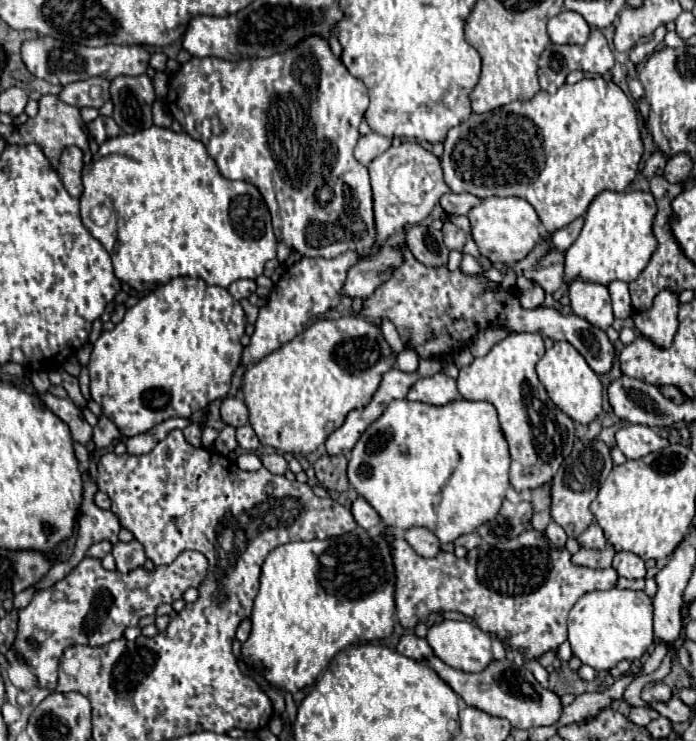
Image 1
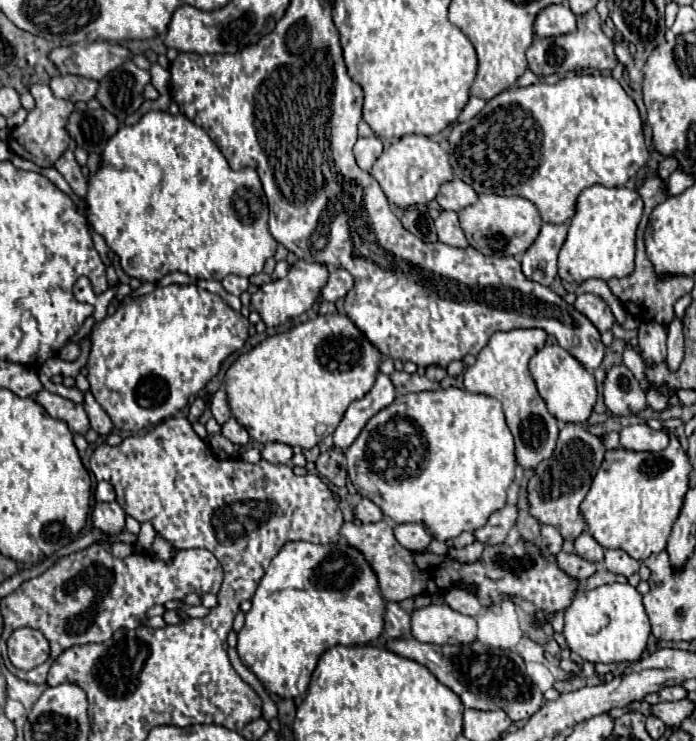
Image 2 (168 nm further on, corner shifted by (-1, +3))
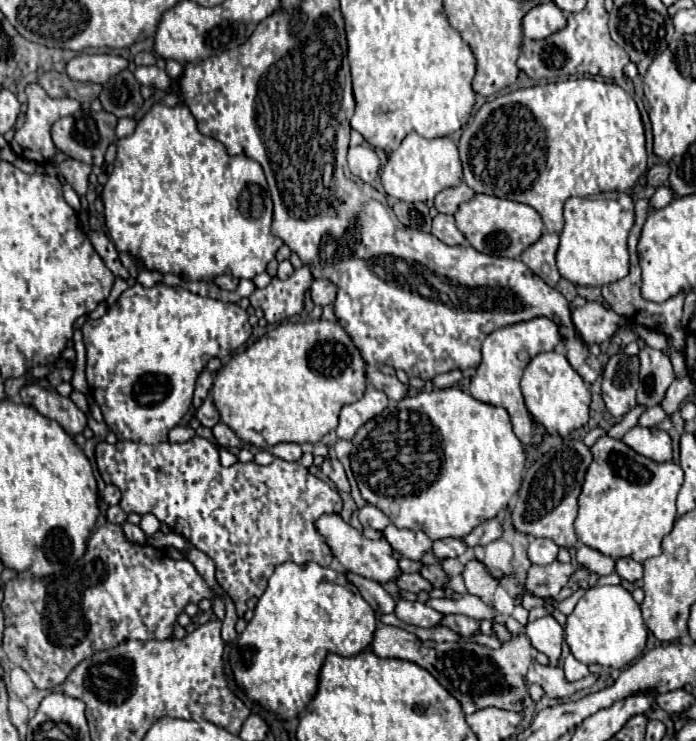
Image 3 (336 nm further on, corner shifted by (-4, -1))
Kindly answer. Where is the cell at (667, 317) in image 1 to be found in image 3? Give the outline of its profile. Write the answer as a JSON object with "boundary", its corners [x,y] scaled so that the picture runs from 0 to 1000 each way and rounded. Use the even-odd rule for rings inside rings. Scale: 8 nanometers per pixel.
{"boundary":[[[927,467],[918,475],[921,483],[921,499],[918,499],[918,529],[915,529],[915,545],[935,551],[950,545],[955,537],[958,524],[970,513],[970,502],[964,494],[964,486],[932,467]]]}

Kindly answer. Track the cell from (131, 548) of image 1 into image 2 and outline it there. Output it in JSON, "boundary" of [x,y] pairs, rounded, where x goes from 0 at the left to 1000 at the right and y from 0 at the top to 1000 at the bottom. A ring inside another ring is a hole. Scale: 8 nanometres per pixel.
{"boundary":[[[213,704],[204,707],[204,715],[201,715],[201,721],[193,731],[193,745],[216,745],[216,737],[218,737],[221,726],[224,726],[224,718],[221,718],[218,707],[213,707]]]}

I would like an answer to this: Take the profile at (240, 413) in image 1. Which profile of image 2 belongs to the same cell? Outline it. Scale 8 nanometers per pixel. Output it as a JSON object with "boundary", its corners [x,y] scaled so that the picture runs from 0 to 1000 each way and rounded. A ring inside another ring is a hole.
{"boundary":[[[316,524],[305,537],[305,559],[307,559],[313,572],[325,572],[330,567],[330,561],[333,561],[333,553],[330,553],[330,545],[328,545],[322,524]]]}

